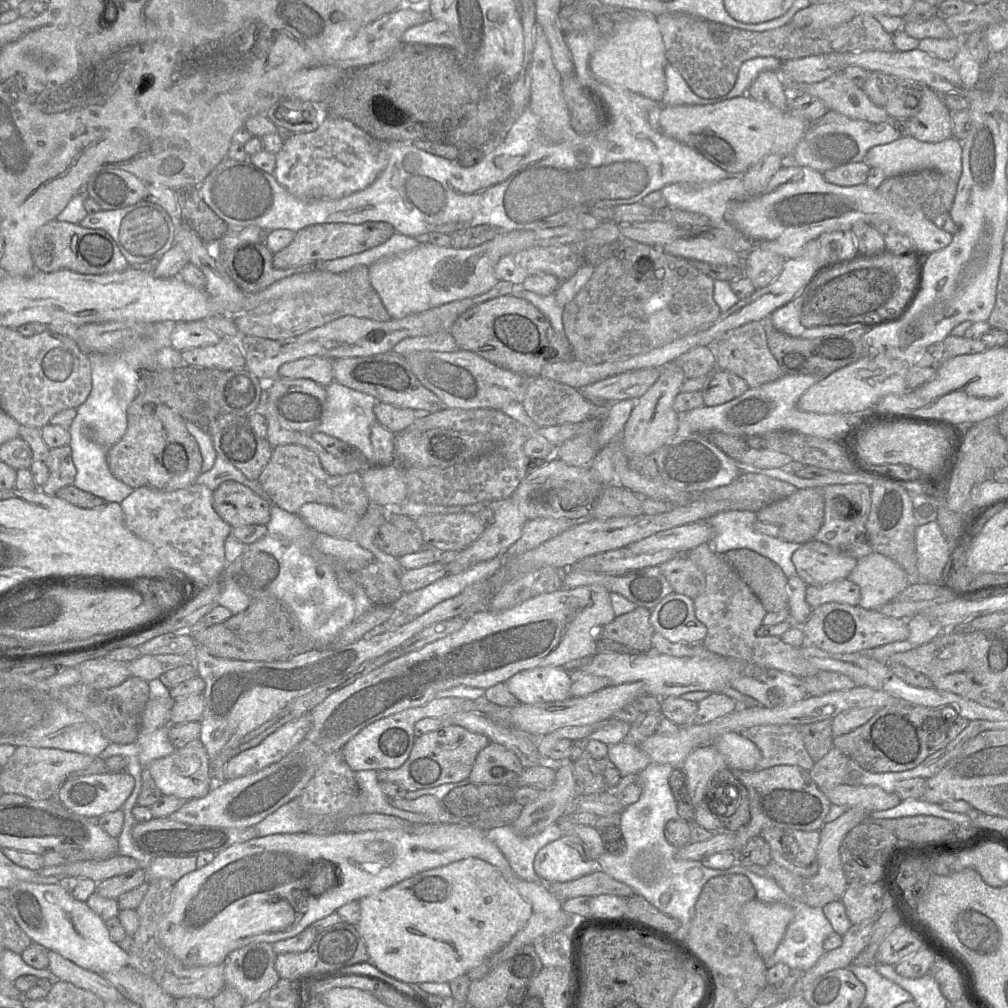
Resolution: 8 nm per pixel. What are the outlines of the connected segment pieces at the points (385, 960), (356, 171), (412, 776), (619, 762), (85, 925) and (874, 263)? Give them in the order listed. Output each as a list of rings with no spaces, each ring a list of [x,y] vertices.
[[[466,858],[445,866],[420,872],[385,890],[364,897],[359,902],[361,916],[356,928],[366,944],[369,961],[384,974],[407,984],[427,982],[449,983],[456,977],[466,974],[481,964],[485,959],[490,958],[494,953],[507,945],[516,933],[526,925],[533,913],[530,902],[511,887],[501,872],[490,863],[479,858]]]
[[[325,116],[316,130],[284,139],[272,175],[298,199],[341,199],[364,190],[376,180],[388,163],[389,142],[372,137],[348,120]]]
[[[443,723],[438,730],[415,737],[410,755],[403,765],[397,769],[378,770],[377,777],[379,781],[395,783],[406,791],[462,782],[468,780],[477,754],[489,743],[484,735],[472,733],[461,726]]]
[[[617,743],[607,745],[607,758],[619,770],[621,776],[640,774],[650,763],[649,756],[639,745]]]
[[[18,882],[9,888],[9,895],[11,914],[32,943],[54,951],[76,965],[98,974],[117,971],[129,965],[129,954],[111,939],[103,919],[92,911],[86,902],[74,899],[60,884]]]
[[[893,253],[877,255],[858,254],[847,261],[823,267],[807,284],[802,293],[786,305],[776,309],[768,318],[768,322],[778,331],[790,336],[801,338],[816,338],[825,336],[822,327],[813,325],[846,325],[851,323],[874,324],[898,318],[908,307],[910,302],[919,293],[918,280],[915,277],[912,291],[899,288],[898,278],[893,271],[887,269],[887,265],[893,260]]]

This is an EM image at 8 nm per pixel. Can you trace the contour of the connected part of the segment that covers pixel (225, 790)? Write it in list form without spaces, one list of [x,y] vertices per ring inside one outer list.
[[[592,584],[587,586],[579,586],[574,588],[562,588],[558,591],[551,592],[551,593],[544,593],[533,598],[530,598],[521,604],[514,606],[510,609],[502,610],[502,611],[493,611],[489,607],[479,610],[473,613],[466,621],[466,624],[459,629],[458,631],[439,639],[435,642],[427,644],[426,646],[418,649],[416,651],[410,652],[404,656],[401,656],[397,659],[394,659],[379,668],[371,671],[370,673],[356,679],[354,682],[332,692],[329,696],[327,696],[320,704],[315,706],[309,713],[311,714],[311,726],[301,740],[301,742],[285,757],[283,757],[280,761],[265,767],[264,769],[250,774],[243,777],[239,777],[233,780],[219,782],[212,790],[202,798],[194,798],[187,800],[183,806],[171,814],[168,818],[182,822],[189,825],[209,825],[209,826],[218,826],[218,827],[225,827],[225,828],[246,828],[250,826],[256,826],[258,823],[263,821],[268,815],[275,812],[278,808],[283,806],[284,804],[288,803],[292,799],[298,797],[303,789],[306,787],[308,782],[312,779],[315,775],[316,771],[325,761],[328,755],[340,752],[341,748],[349,741],[353,736],[355,736],[359,731],[363,728],[368,726],[369,724],[380,720],[382,718],[386,718],[403,710],[414,708],[418,706],[422,706],[432,699],[436,698],[436,695],[449,688],[457,687],[457,686],[466,686],[466,687],[473,687],[479,688],[481,690],[486,690],[489,687],[494,686],[495,684],[506,682],[510,677],[515,675],[518,672],[523,670],[532,669],[536,667],[545,667],[545,666],[556,666],[562,667],[565,663],[583,657],[590,657],[594,656],[597,653],[596,649],[596,640],[599,638],[597,634],[597,630],[602,628],[603,626],[609,624],[615,618],[615,614],[610,602],[610,592],[602,585],[599,584]]]

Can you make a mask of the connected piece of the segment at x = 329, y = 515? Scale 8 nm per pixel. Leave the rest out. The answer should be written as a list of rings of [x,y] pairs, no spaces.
[[[309,502],[300,508],[298,515],[311,529],[314,529],[316,532],[323,533],[331,537],[353,540],[362,548],[370,551],[377,560],[383,563],[388,563],[395,568],[399,567],[400,564],[398,558],[382,551],[376,544],[376,537],[379,529],[388,517],[388,510],[384,506],[370,502],[365,515],[358,520],[357,517],[351,516],[332,506]]]

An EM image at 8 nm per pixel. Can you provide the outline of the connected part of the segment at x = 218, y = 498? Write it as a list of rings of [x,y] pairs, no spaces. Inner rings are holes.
[[[232,480],[221,483],[213,491],[215,512],[231,528],[266,525],[270,520],[271,504],[249,487]]]

